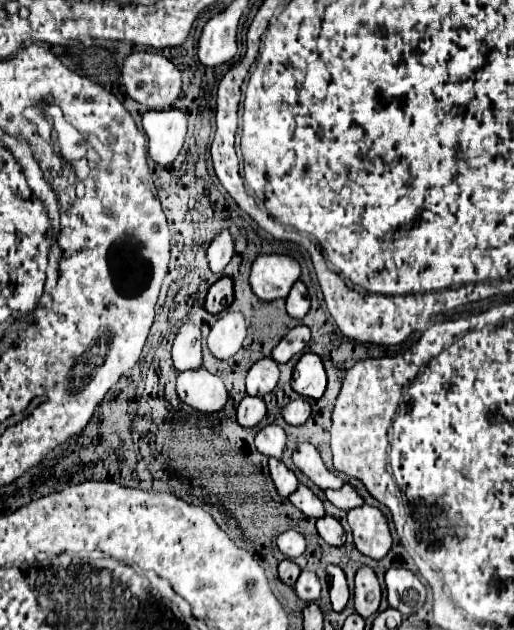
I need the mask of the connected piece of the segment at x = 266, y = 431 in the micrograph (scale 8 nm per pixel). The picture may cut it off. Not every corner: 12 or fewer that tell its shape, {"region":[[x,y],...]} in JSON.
{"region":[[279,425],[257,433],[255,447],[267,457],[281,459],[287,435]]}

